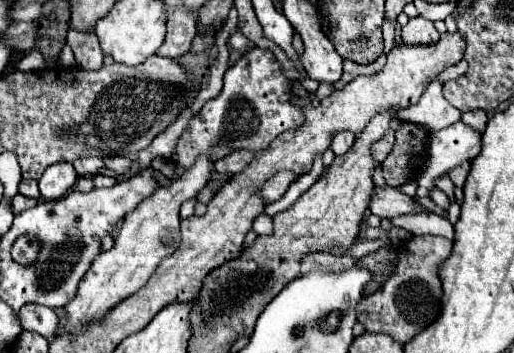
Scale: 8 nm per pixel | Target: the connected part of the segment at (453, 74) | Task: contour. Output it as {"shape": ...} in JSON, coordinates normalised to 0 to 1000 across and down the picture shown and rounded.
{"shape":[[[895,173],[895,178],[887,178],[887,184],[879,184],[879,190],[872,190],[868,201],[860,201],[848,224],[864,241],[868,229],[879,229],[879,224],[887,224],[887,218],[895,218],[895,212],[903,212],[907,207],[907,195],[911,195],[911,178],[907,173]]]}

